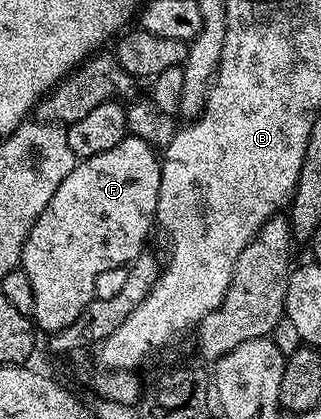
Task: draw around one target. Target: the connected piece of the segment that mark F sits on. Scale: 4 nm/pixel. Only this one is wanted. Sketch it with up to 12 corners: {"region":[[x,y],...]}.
{"region":[[129,134],[80,159],[29,232],[33,320],[50,334],[130,265],[163,166]]}

